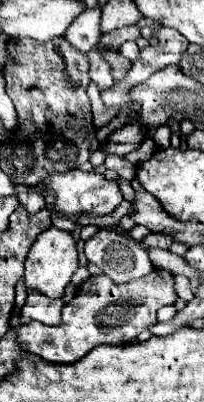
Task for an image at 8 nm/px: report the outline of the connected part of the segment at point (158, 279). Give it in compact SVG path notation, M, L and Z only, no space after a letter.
M154 268L148 276L128 284L114 284L106 274L90 276L78 286L72 302L64 306L62 324L58 328L44 326L40 322L28 322L18 330L18 342L22 348L46 362L72 364L84 358L94 346L120 346L136 340L142 330L156 324L158 308L174 304L176 300L178 294L174 290L174 276L162 268Z

